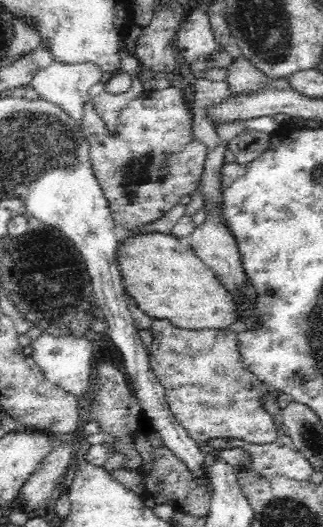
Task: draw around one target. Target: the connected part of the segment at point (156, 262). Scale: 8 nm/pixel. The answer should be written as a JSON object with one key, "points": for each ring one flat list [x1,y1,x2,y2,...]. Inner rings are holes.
{"points":[[147,232,126,233,115,248,115,262,123,282,123,294,131,304,152,319,169,320,175,328,200,331,224,330,234,328,235,304,233,298,215,280,215,274,203,260,196,255,187,239,175,237,170,233]]}

